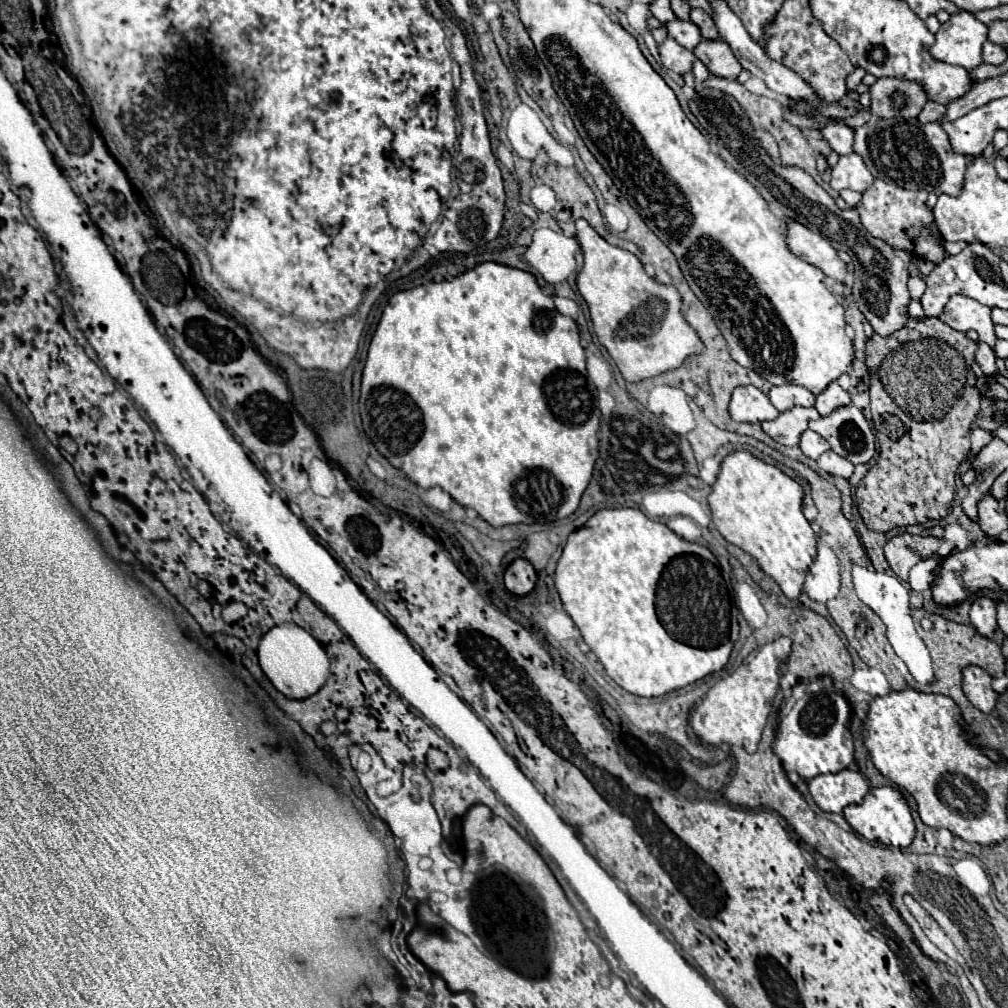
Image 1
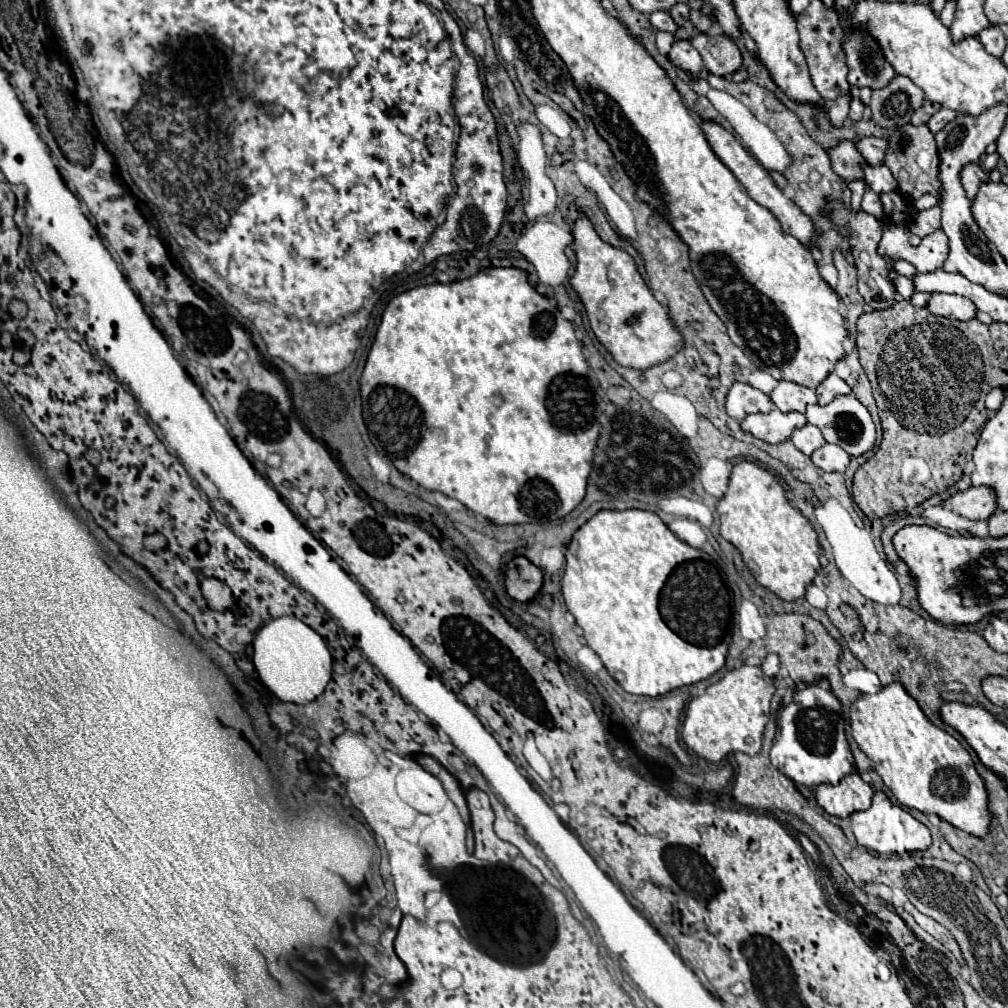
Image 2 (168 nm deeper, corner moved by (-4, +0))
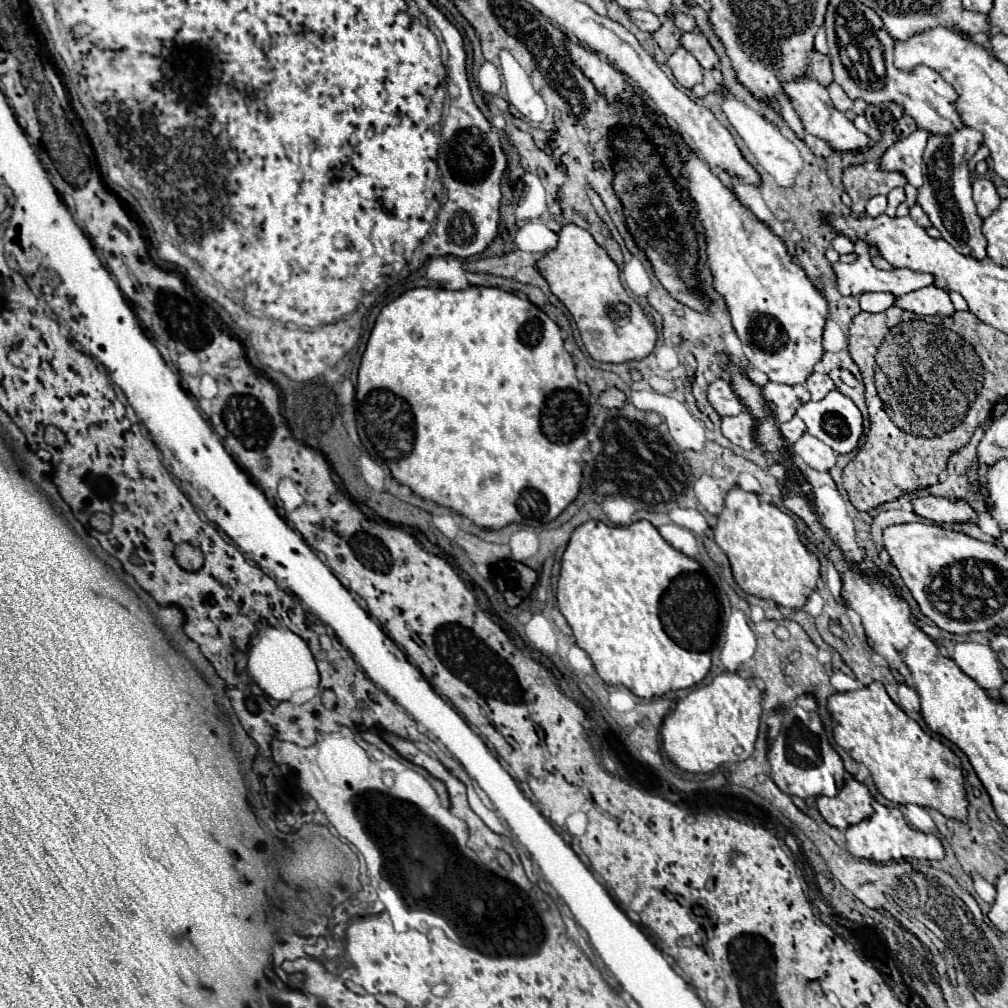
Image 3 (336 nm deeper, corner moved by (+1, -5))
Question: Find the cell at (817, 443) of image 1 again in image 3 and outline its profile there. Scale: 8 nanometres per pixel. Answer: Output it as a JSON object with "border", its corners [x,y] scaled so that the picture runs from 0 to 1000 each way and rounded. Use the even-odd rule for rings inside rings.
{"border":[[[787,413],[783,419],[775,421],[775,431],[779,433],[779,437],[783,440],[789,440],[797,431],[799,431],[799,419],[793,415],[793,413]]]}

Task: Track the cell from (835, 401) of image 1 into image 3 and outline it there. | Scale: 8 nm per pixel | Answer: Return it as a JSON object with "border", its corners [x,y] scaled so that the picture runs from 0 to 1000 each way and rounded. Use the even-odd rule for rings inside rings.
{"border":[[[807,369],[803,373],[803,377],[799,379],[799,385],[805,389],[805,397],[811,399],[814,395],[818,395],[824,387],[828,387],[828,379],[820,373],[820,371],[811,371]]]}

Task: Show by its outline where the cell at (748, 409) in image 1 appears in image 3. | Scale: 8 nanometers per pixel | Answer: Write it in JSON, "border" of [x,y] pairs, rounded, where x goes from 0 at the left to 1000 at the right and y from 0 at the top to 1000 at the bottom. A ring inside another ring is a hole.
{"border":[[[709,377],[701,385],[701,395],[713,413],[731,413],[741,407],[737,397],[727,389],[723,377]]]}

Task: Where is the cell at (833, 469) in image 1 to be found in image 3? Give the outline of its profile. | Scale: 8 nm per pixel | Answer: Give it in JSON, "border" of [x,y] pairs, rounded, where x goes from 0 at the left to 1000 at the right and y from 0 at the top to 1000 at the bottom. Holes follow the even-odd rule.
{"border":[[[799,431],[789,442],[787,446],[797,454],[797,458],[807,464],[807,466],[813,466],[813,468],[820,468],[828,462],[828,456],[830,456],[830,450],[820,442],[816,440],[814,437],[807,435],[805,431]]]}

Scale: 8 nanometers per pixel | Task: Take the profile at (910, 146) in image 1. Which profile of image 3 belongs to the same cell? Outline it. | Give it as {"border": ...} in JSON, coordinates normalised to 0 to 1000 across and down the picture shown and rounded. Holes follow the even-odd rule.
{"border":[[[969,177],[965,181],[965,198],[967,198],[967,204],[969,204],[969,212],[973,216],[977,216],[977,214],[981,214],[981,210],[985,210],[985,206],[989,206],[993,196],[989,194],[983,179]]]}

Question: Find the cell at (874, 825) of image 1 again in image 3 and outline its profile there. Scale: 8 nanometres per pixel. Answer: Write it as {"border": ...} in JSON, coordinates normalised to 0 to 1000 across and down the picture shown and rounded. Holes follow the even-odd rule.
{"border":[[[866,794],[866,808],[862,812],[854,813],[852,817],[842,819],[838,823],[838,831],[840,831],[840,843],[846,849],[868,853],[868,855],[882,855],[882,853],[894,853],[894,851],[898,851],[898,853],[902,853],[902,851],[934,853],[938,849],[938,843],[930,829],[904,821],[898,815],[892,802],[880,802],[868,794]]]}

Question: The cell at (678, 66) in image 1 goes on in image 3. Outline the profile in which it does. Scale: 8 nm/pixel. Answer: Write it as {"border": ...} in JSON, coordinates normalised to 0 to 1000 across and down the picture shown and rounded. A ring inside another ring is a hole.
{"border":[[[680,48],[670,50],[664,60],[662,65],[666,67],[670,79],[678,85],[678,87],[688,87],[689,83],[693,83],[697,79],[697,67],[695,63],[689,60],[688,54],[684,54]]]}

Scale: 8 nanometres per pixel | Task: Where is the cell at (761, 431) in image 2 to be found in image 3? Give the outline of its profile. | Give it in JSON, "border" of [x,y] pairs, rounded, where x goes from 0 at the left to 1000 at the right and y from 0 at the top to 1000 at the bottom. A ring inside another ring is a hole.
{"border":[[[737,409],[733,413],[721,413],[715,415],[715,427],[717,431],[731,442],[739,444],[739,446],[747,446],[753,444],[751,440],[751,419],[747,417],[747,413],[743,409]]]}

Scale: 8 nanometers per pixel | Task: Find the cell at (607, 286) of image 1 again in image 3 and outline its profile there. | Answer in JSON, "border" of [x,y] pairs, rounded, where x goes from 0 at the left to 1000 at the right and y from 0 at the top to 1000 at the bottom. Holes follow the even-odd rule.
{"border":[[[561,222],[555,230],[555,244],[533,262],[545,280],[547,290],[563,304],[572,319],[576,337],[588,357],[594,359],[628,359],[644,353],[652,339],[652,327],[640,313],[632,298],[628,298],[616,278],[614,266],[604,252],[588,238],[588,234],[572,222]]]}

